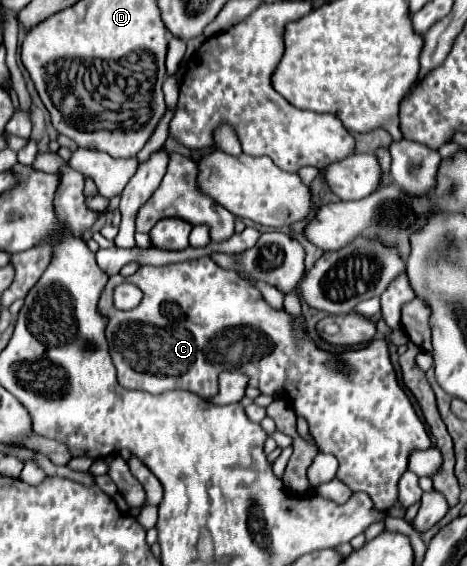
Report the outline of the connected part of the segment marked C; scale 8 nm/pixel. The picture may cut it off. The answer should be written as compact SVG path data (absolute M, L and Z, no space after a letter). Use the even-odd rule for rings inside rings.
M212 258L166 266L140 266L138 272L128 278L122 278L120 274L112 276L102 292L98 308L110 320L106 338L112 362L118 370L118 382L124 388L150 394L186 390L200 398L208 398L218 392L218 374L222 370L246 374L248 386L258 388L262 394L286 394L286 400L290 400L296 414L308 420L318 448L338 458L340 466L336 476L346 482L352 492L362 490L370 494L374 506L382 512L398 502L398 478L406 472L408 454L416 448L422 450L430 446L424 424L396 380L386 340L376 338L364 348L350 348L344 352L320 350L310 340L302 314L292 318L284 308L272 308L248 280L234 270L220 268ZM122 282L138 286L144 294L142 302L126 312L112 306L112 290Z

